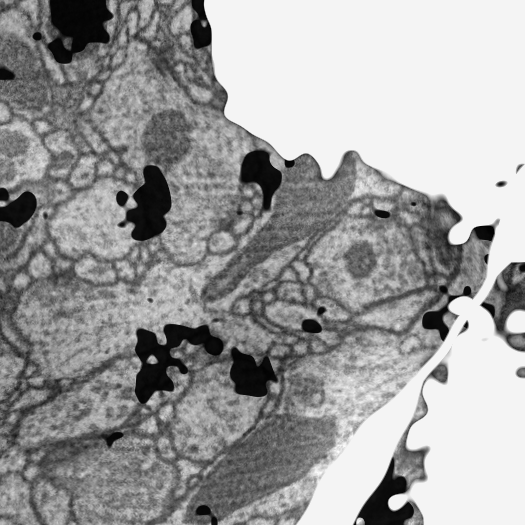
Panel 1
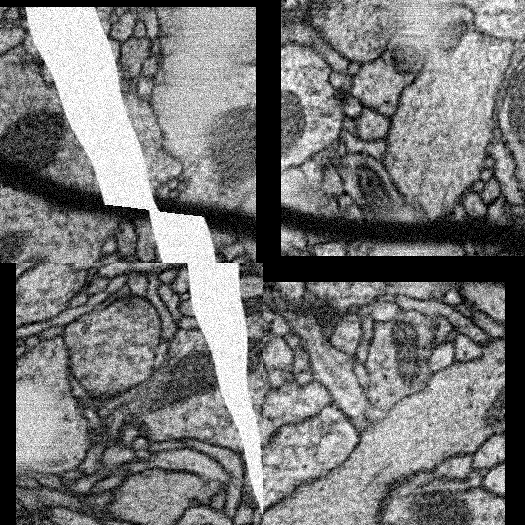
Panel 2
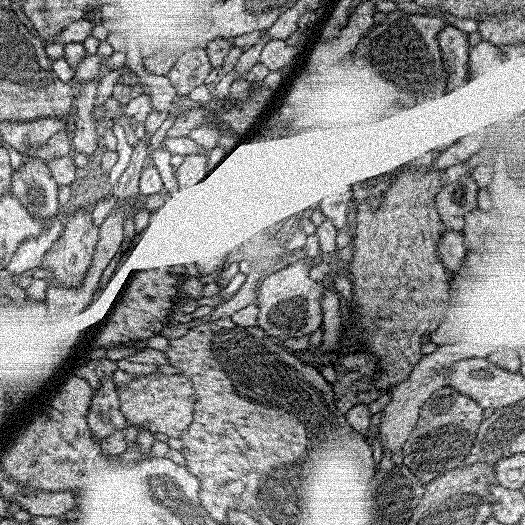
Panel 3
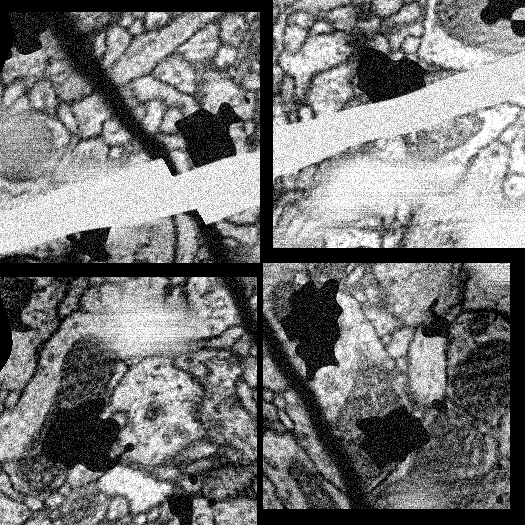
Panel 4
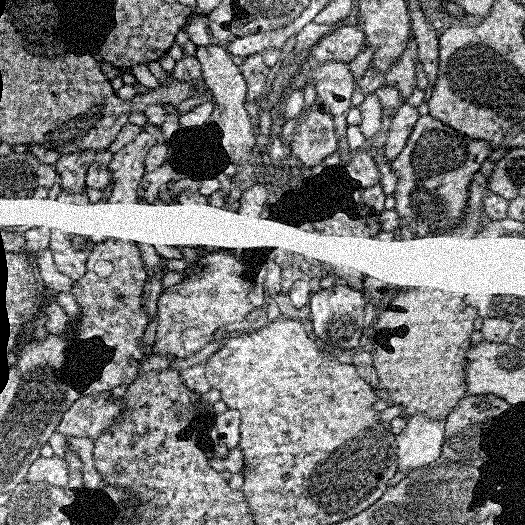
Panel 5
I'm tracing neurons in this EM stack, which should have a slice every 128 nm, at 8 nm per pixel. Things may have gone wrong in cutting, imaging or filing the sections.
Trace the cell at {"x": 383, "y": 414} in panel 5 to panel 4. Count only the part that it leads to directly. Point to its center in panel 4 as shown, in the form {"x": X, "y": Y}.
{"x": 401, "y": 343}

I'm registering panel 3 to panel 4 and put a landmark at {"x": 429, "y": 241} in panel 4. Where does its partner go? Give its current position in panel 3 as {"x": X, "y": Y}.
{"x": 363, "y": 304}

